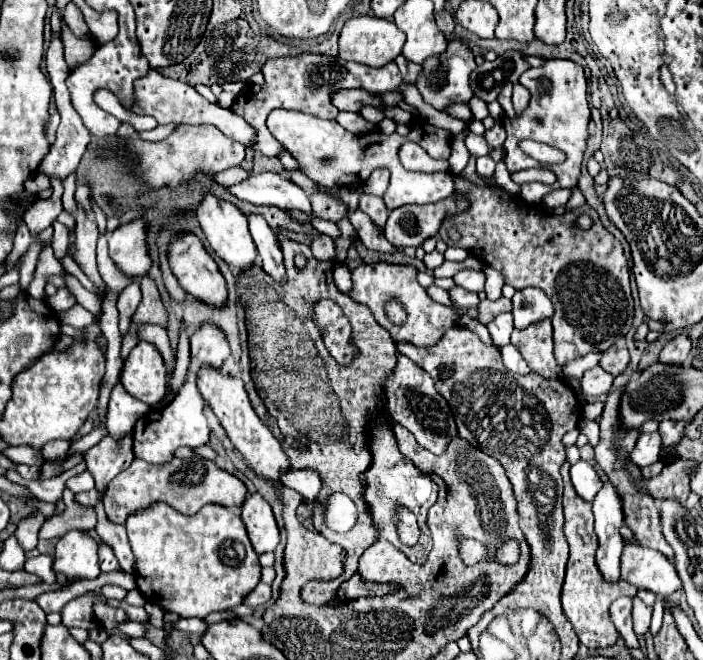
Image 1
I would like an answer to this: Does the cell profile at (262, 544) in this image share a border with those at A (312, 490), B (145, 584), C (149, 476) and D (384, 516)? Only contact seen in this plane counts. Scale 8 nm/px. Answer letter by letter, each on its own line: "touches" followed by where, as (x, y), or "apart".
A: apart
B: touches (247, 533)
C: touches (243, 501)
D: apart

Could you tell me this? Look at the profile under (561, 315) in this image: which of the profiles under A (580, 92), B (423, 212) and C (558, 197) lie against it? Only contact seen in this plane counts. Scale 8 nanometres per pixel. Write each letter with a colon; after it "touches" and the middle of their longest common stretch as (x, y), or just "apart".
A: touches (528, 201)
B: touches (455, 212)
C: touches (546, 207)

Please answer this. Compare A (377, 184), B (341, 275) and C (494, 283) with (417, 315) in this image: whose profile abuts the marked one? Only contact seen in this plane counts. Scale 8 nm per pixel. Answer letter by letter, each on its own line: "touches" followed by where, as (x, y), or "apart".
A: apart
B: touches (351, 283)
C: apart

